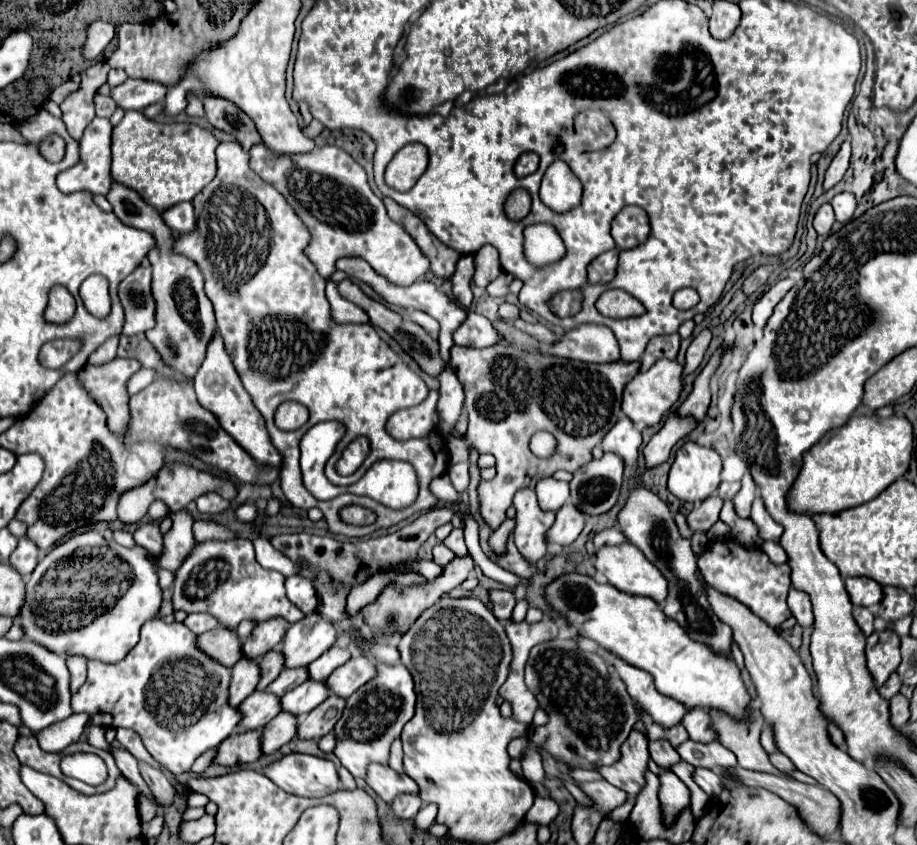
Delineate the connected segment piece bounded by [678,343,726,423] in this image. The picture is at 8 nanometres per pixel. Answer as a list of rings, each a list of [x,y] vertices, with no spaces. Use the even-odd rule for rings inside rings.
[[[726,343],[720,345],[720,349],[710,357],[710,361],[706,363],[706,367],[696,377],[692,393],[678,407],[680,417],[692,417],[692,419],[696,419],[696,423],[700,423],[706,417],[706,411],[708,411],[708,405],[710,405],[710,379],[716,373],[716,369],[720,367],[724,353],[726,353]]]

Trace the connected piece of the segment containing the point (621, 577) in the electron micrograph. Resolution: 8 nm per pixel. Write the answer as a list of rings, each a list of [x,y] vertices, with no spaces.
[[[622,543],[622,545],[616,545],[616,547],[598,549],[598,553],[594,557],[594,567],[602,575],[606,575],[610,585],[614,585],[616,589],[620,589],[624,593],[644,595],[644,597],[654,599],[656,603],[664,603],[666,597],[668,597],[668,581],[664,579],[660,569],[656,569],[656,565],[652,565],[644,557],[644,553],[640,549],[636,549],[636,545],[632,545],[632,543]]]

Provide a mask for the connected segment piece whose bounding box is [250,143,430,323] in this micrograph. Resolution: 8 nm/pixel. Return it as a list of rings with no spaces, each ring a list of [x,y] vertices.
[[[260,143],[250,149],[250,167],[284,195],[288,205],[292,205],[296,215],[308,227],[312,239],[304,253],[328,281],[326,297],[336,323],[368,323],[368,315],[350,301],[344,301],[344,297],[336,293],[336,283],[329,281],[340,257],[360,257],[378,275],[396,285],[412,285],[430,269],[428,259],[420,253],[420,249],[416,249],[416,243],[388,217],[382,199],[372,193],[366,181],[366,171],[344,149],[324,145],[308,153],[286,155],[272,153]]]

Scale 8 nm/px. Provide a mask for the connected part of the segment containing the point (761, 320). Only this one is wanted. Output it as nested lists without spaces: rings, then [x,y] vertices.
[[[782,279],[778,281],[774,287],[770,287],[754,305],[754,311],[752,311],[752,319],[754,319],[754,325],[758,327],[764,327],[768,317],[772,315],[774,307],[780,303],[780,299],[792,289],[794,281],[792,279]]]

